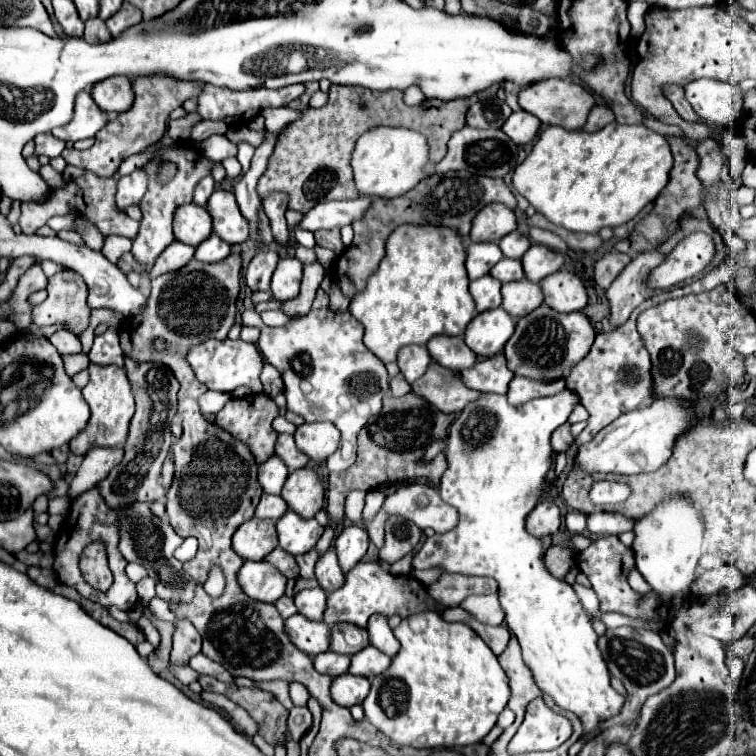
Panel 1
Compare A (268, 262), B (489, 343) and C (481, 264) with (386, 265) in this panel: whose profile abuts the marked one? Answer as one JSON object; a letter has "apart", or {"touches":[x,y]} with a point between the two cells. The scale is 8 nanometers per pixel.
{"A":"apart","B":{"touches":[468,323]},"C":{"touches":[465,262]}}

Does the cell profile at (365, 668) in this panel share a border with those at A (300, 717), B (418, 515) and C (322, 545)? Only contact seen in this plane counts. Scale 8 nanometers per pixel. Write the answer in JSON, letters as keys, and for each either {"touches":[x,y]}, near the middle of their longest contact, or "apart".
{"A":"apart","B":"apart","C":"apart"}

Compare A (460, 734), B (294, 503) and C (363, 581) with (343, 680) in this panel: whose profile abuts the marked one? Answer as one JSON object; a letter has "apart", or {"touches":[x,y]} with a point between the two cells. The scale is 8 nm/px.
{"A":{"touches":[368,691]},"B":"apart","C":"apart"}

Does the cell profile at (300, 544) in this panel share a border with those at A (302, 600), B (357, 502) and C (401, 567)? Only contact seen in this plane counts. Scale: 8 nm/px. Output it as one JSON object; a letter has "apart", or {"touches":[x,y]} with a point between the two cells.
{"A":"apart","B":"apart","C":"apart"}

